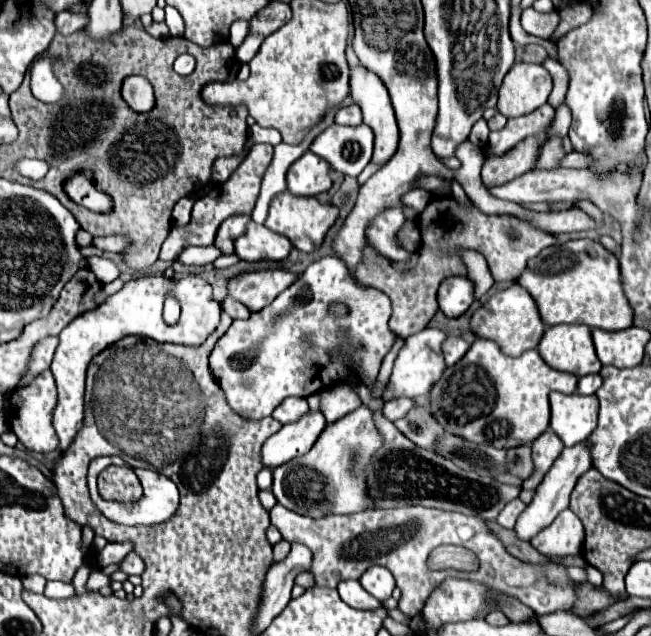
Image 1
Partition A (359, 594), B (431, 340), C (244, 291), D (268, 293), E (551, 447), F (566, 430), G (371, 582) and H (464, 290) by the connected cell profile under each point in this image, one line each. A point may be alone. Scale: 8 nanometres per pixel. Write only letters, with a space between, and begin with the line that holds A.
A
B
C D
E
F
G
H

